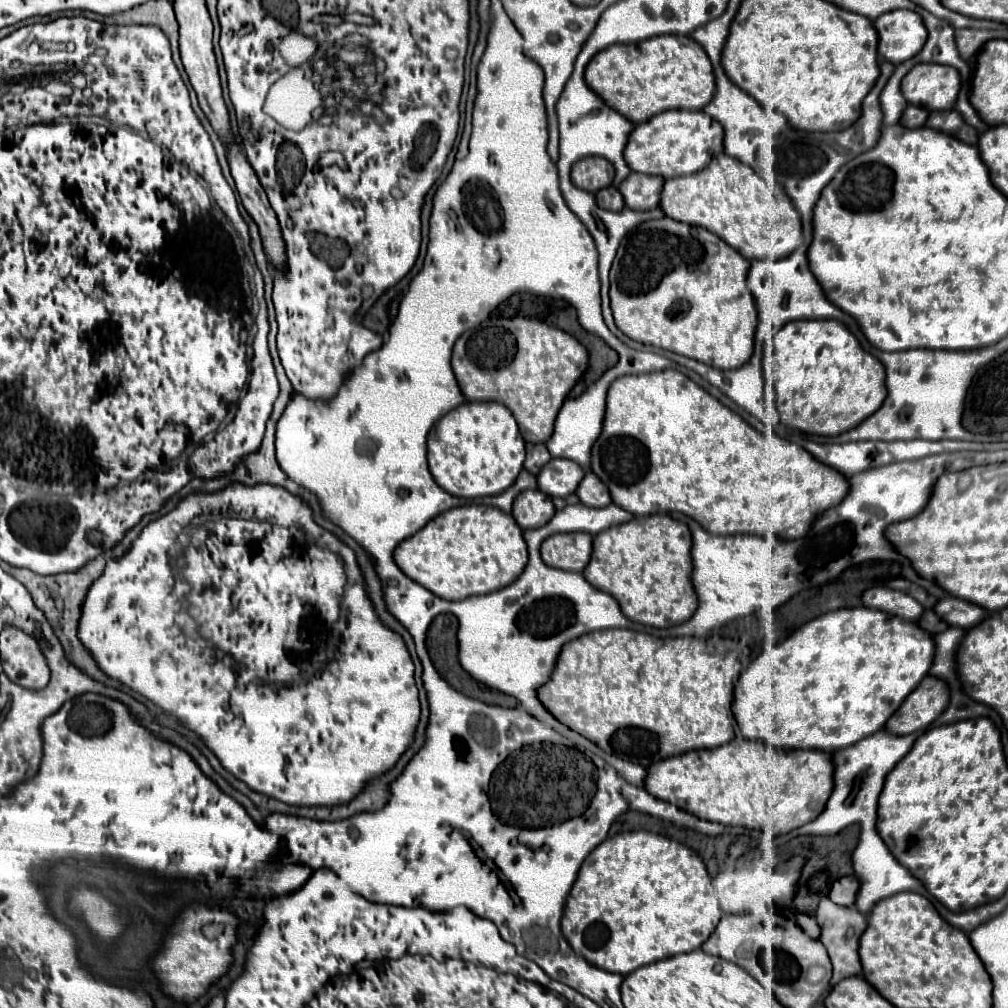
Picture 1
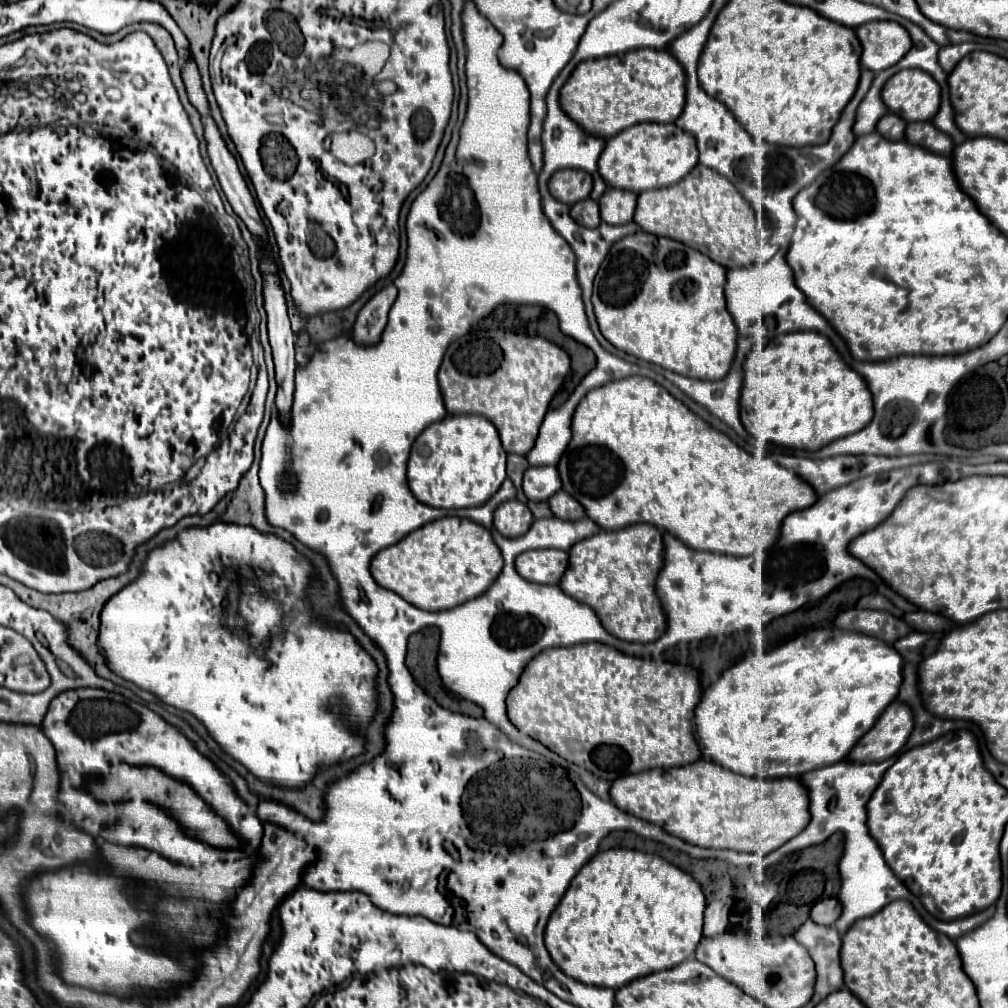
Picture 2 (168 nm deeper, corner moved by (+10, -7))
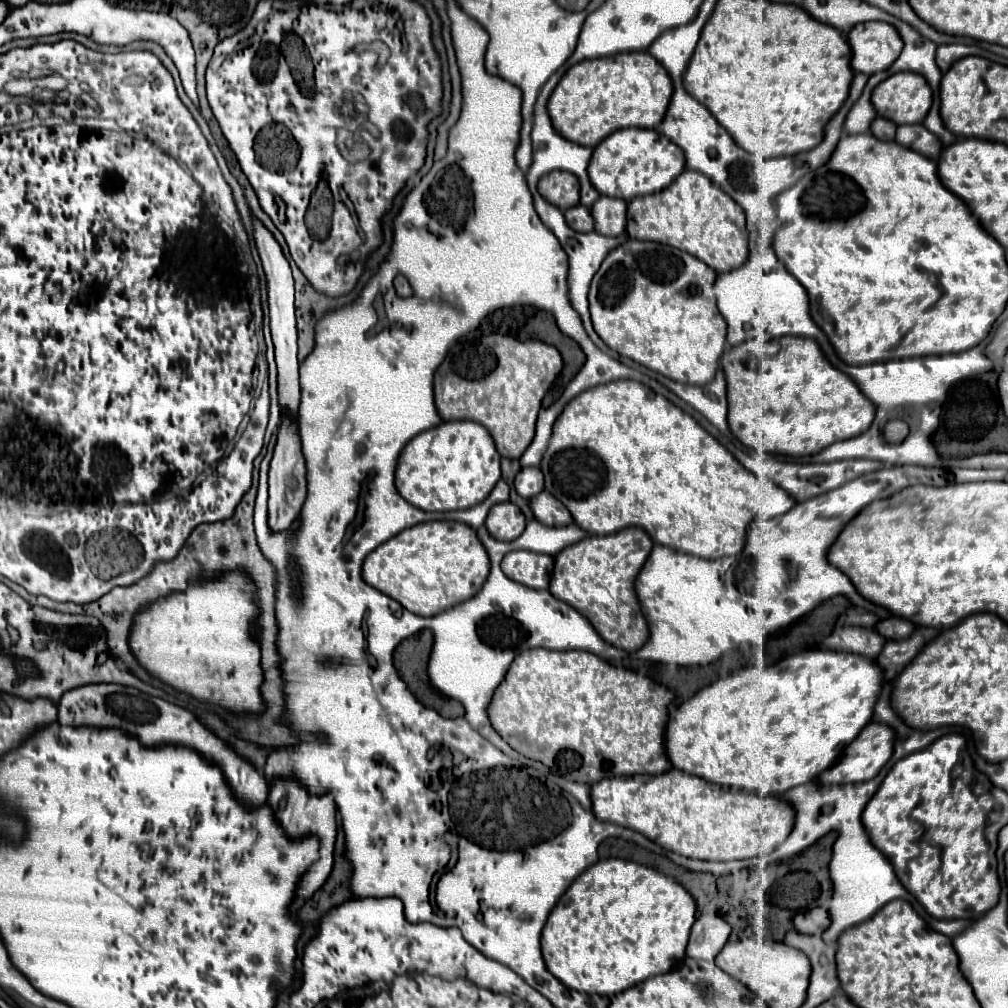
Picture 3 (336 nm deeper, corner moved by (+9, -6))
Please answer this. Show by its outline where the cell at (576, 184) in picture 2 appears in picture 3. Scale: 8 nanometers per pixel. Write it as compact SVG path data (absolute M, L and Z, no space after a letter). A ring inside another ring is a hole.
M552 171L544 175L538 183L540 195L554 207L566 211L580 203L580 183L574 173Z

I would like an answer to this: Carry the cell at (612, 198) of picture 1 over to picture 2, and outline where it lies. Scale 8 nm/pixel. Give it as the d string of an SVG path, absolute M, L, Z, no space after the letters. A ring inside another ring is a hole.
M591 198L573 204L569 214L577 224L581 224L585 228L595 228L595 226L601 224L601 218L599 218L599 212L597 212L597 202L591 200Z

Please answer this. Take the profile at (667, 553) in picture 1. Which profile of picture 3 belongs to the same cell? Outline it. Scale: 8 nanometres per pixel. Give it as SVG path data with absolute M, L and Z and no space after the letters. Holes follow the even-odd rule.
M628 527L606 537L586 537L556 555L550 593L590 619L590 623L606 643L624 651L636 651L648 641L650 629L640 607L634 583L652 547L654 541L650 539L650 535L638 527Z

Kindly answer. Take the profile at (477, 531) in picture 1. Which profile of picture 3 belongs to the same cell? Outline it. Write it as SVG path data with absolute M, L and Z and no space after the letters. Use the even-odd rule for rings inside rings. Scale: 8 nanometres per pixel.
M428 521L414 525L376 547L362 567L368 585L396 599L404 609L432 617L474 597L490 573L490 557L476 531L458 521Z

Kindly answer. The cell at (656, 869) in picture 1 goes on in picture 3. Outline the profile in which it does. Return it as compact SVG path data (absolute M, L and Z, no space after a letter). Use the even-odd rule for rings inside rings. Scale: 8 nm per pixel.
M610 857L578 875L572 887L560 897L542 931L542 955L548 971L566 987L584 993L614 995L648 977L674 969L686 957L686 943L694 919L696 903L678 881L652 867Z

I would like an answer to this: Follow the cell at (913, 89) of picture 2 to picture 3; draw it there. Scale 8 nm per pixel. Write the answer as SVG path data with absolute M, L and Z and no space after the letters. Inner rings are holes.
M902 71L874 89L872 103L880 117L886 117L896 125L922 123L932 107L932 89L922 75Z

